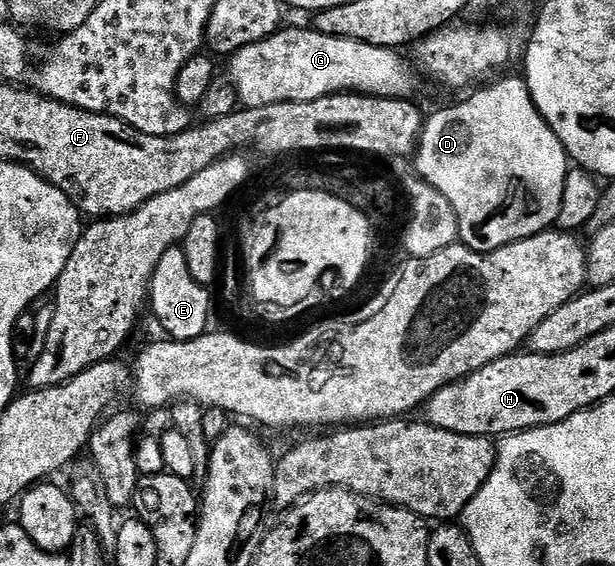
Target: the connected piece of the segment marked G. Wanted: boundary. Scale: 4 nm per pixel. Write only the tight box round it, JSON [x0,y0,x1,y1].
[228,28,416,108]

